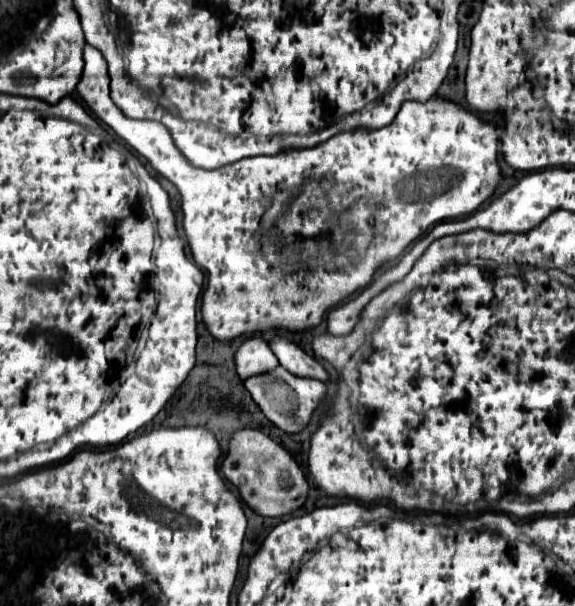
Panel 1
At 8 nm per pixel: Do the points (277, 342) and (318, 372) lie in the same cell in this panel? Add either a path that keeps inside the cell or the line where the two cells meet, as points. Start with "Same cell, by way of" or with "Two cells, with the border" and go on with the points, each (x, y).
Same cell, by way of (298, 359)

